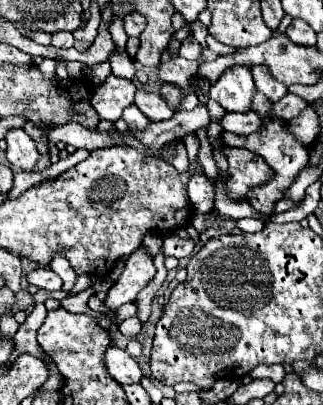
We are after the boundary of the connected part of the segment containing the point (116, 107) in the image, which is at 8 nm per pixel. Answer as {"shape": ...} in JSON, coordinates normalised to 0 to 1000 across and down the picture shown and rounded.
{"shape":[[[334,185],[334,195],[291,220],[285,259],[316,294],[365,299],[378,274],[415,254],[421,210],[402,195],[378,195],[359,185]]]}

